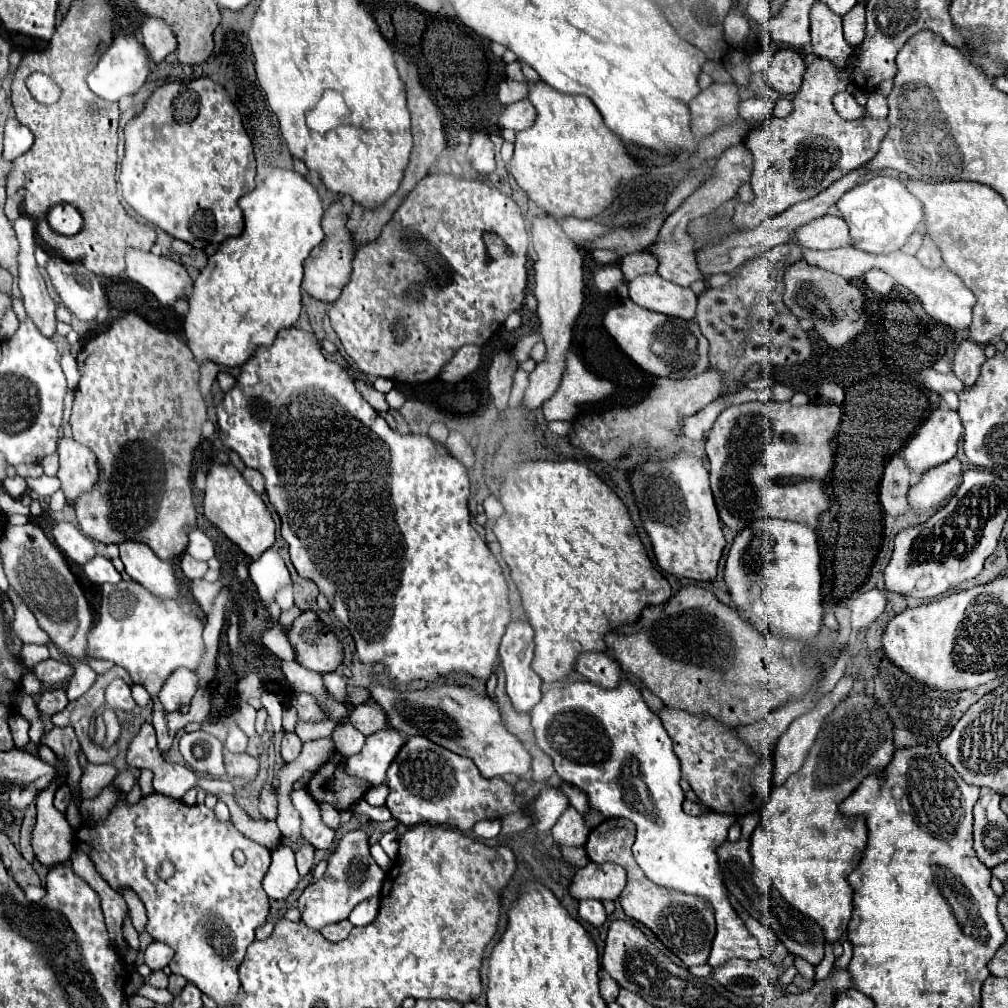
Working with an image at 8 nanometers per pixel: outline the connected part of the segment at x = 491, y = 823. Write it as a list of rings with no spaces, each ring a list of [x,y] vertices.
[[[486,819],[486,821],[478,821],[472,827],[472,833],[482,837],[482,839],[492,839],[500,833],[500,821],[498,819]]]

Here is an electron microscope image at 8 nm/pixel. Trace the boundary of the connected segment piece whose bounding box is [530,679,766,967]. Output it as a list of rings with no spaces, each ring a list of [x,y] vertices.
[[[622,679],[614,689],[606,689],[602,685],[586,683],[586,681],[564,683],[548,689],[530,715],[532,715],[532,727],[536,731],[536,743],[544,753],[552,757],[556,775],[568,785],[574,785],[580,791],[584,791],[588,795],[588,805],[594,811],[598,811],[604,819],[622,817],[636,825],[636,838],[632,852],[644,875],[660,887],[674,889],[680,893],[700,895],[714,905],[718,931],[712,943],[708,965],[720,967],[734,957],[740,957],[740,959],[764,957],[766,951],[748,933],[748,929],[744,927],[744,923],[740,921],[740,917],[736,915],[734,907],[728,901],[726,887],[720,875],[718,857],[716,857],[716,849],[726,841],[728,827],[736,823],[736,817],[720,815],[716,811],[708,811],[702,817],[688,817],[682,811],[684,793],[678,783],[680,765],[678,765],[678,759],[674,757],[672,741],[668,739],[668,733],[660,717],[648,709],[640,689],[630,679]]]

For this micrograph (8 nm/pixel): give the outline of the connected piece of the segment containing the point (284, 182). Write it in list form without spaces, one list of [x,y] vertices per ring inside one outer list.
[[[274,169],[268,179],[238,201],[244,213],[244,231],[236,239],[230,237],[208,259],[208,265],[194,281],[192,295],[188,297],[188,313],[184,319],[184,333],[188,347],[196,361],[212,359],[218,365],[238,367],[258,345],[270,345],[278,331],[296,325],[300,317],[300,283],[304,273],[304,259],[322,243],[322,199],[310,181],[292,169]]]

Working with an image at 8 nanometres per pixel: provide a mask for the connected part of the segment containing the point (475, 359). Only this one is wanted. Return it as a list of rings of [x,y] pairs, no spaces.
[[[464,345],[456,351],[456,355],[444,365],[440,371],[440,379],[446,383],[458,383],[476,371],[480,365],[480,347],[478,345]]]

